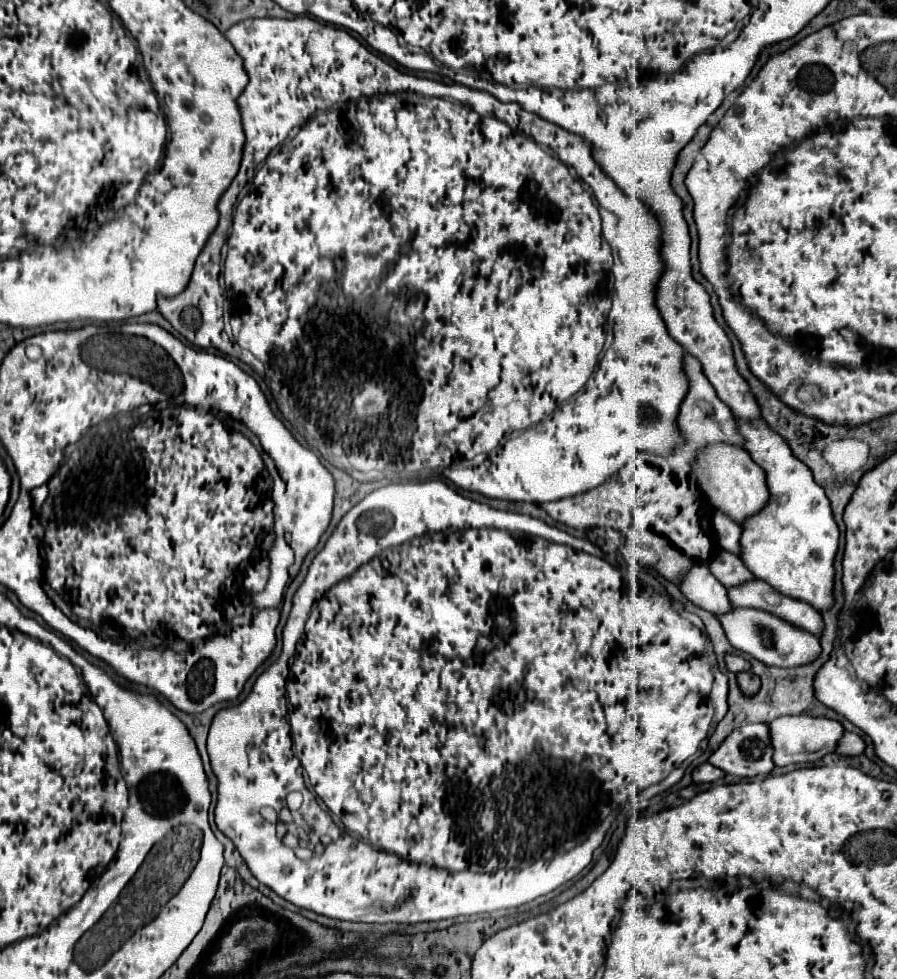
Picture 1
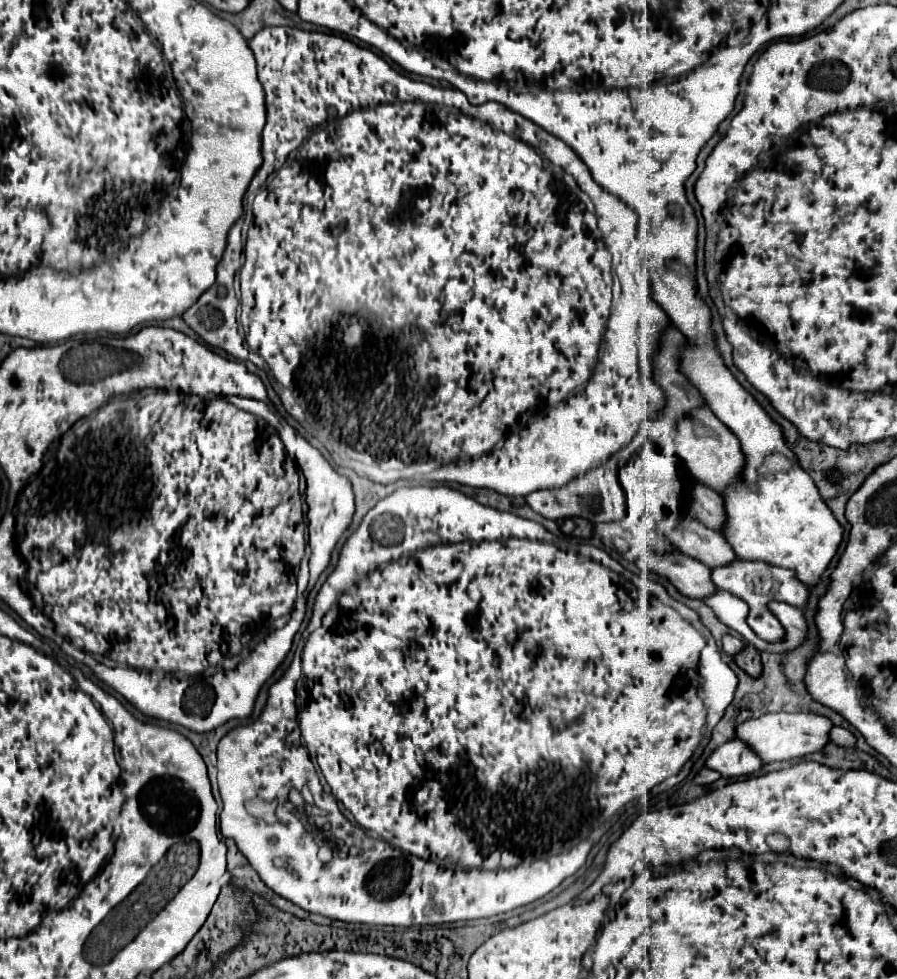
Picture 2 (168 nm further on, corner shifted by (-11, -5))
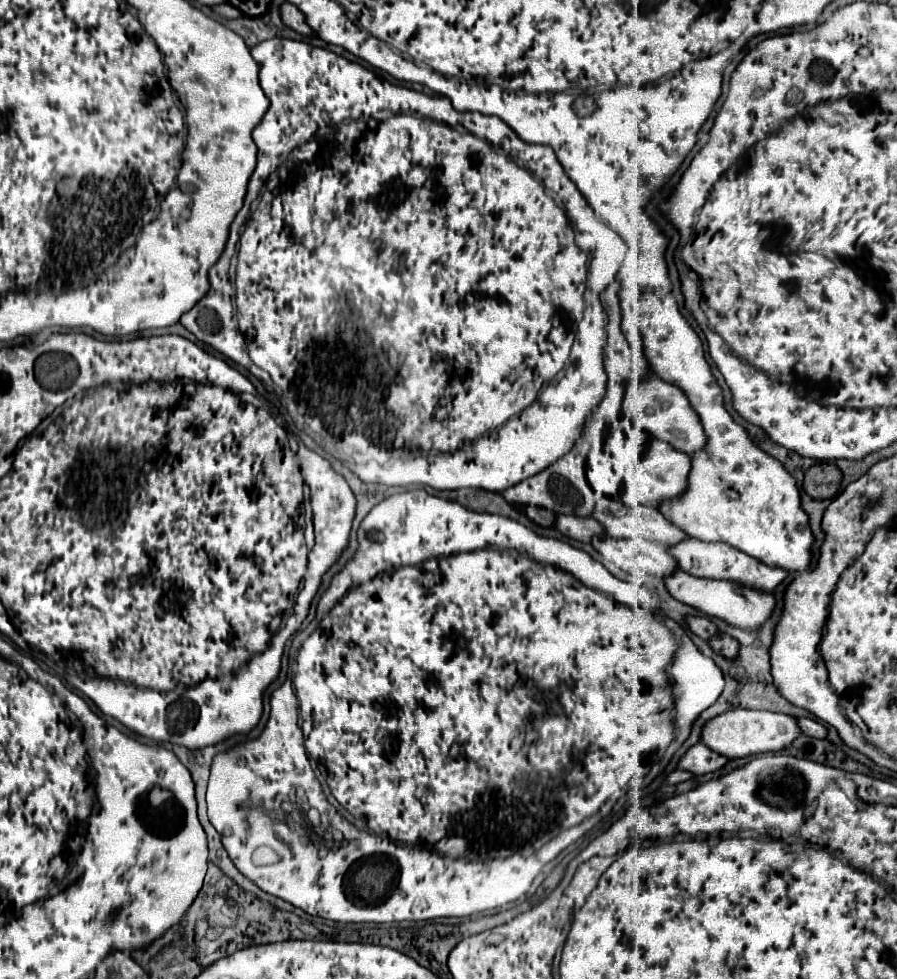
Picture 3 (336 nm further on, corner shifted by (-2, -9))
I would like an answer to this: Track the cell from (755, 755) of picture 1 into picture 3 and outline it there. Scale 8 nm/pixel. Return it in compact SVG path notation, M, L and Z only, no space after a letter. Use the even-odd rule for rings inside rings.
M695 745L691 747L679 761L679 769L691 771L693 775L707 775L707 773L715 773L719 769L723 769L729 763L727 757L711 751L705 745Z

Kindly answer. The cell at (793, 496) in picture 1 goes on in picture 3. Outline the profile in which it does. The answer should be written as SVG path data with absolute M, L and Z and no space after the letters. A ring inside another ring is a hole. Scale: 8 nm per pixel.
M623 285L621 289L621 307L623 307L623 323L621 329L631 335L633 325L641 333L645 357L657 377L663 381L669 381L671 385L677 385L685 391L685 395L693 401L693 409L701 413L703 429L709 437L709 449L705 453L697 453L697 457L691 459L693 467L689 473L689 489L683 493L673 505L661 505L661 513L669 517L677 527L685 529L689 537L701 539L705 543L727 543L735 549L741 549L743 553L763 561L771 567L781 567L785 571L805 571L811 565L813 559L813 543L815 535L809 527L809 515L801 507L801 495L797 489L795 479L785 471L785 467L775 461L775 457L769 457L763 449L759 449L749 433L733 421L729 411L723 405L723 393L717 385L715 375L711 373L711 367L705 359L703 343L697 337L697 333L691 329L687 319L681 315L675 297L673 295L661 295L657 291L647 291L639 285Z

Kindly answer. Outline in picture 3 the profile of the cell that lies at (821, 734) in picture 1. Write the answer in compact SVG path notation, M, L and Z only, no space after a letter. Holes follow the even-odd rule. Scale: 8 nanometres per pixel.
M735 709L729 713L721 713L715 719L711 719L703 729L703 743L729 757L729 759L741 759L751 757L759 753L769 751L781 751L789 747L797 737L801 735L801 727L795 717L785 713L771 713L771 711L749 711L749 709Z

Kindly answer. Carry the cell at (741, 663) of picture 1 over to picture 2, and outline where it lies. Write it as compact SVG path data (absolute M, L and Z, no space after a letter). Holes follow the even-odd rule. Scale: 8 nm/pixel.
M722 635L722 649L724 649L724 653L736 655L738 651L742 651L742 647L744 647L742 639L732 637L732 635Z

